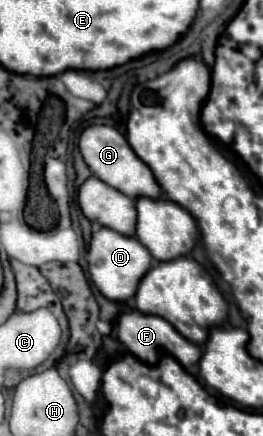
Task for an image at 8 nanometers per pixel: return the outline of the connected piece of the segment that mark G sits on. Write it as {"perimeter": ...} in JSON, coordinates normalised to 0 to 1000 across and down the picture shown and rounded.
{"perimeter":[[[357,284],[357,289],[319,294],[297,321],[297,339],[304,339],[319,372],[350,390],[350,399],[380,408],[388,417],[403,417],[411,427],[456,436],[464,445],[494,454],[532,454],[532,450],[608,454],[608,427],[586,413],[578,390],[510,353],[479,317],[441,294],[403,289],[403,284]]]}

